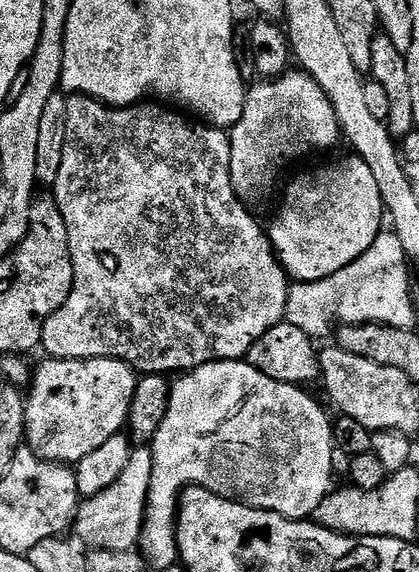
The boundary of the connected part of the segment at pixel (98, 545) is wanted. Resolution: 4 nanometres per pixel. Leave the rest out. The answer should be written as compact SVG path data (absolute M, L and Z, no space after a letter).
M151 447L133 449L128 466L117 482L94 498L87 499L76 513L74 533L85 547L103 552L133 551L140 542L147 512L149 484L153 476L153 452Z

